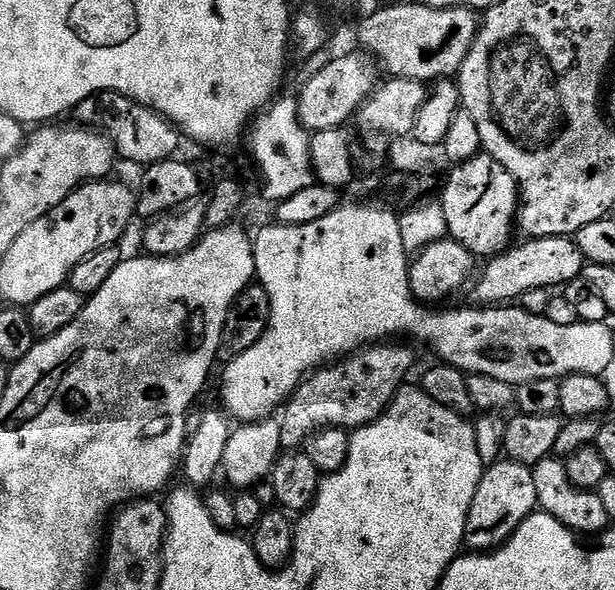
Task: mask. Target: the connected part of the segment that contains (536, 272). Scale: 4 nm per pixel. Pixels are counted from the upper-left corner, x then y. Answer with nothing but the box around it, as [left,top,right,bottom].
[473,235,586,305]

